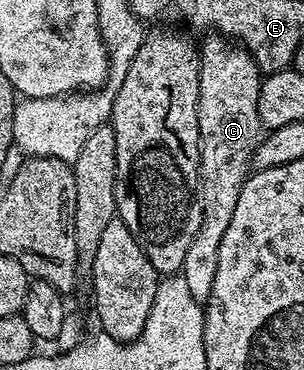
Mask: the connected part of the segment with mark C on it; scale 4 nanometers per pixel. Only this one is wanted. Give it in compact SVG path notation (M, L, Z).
M212 33L203 44L199 44L200 76L198 77L198 133L200 134L200 208L202 209L202 225L198 229L198 237L194 237L190 249L186 249L186 261L182 273L186 277L186 285L194 301L207 304L210 289L214 289L214 273L218 270L218 245L222 245L222 237L230 225L230 217L234 213L234 205L238 205L238 193L250 174L252 154L260 144L262 128L258 117L258 93L262 82L262 72L256 65L253 52L237 45L233 40Z

